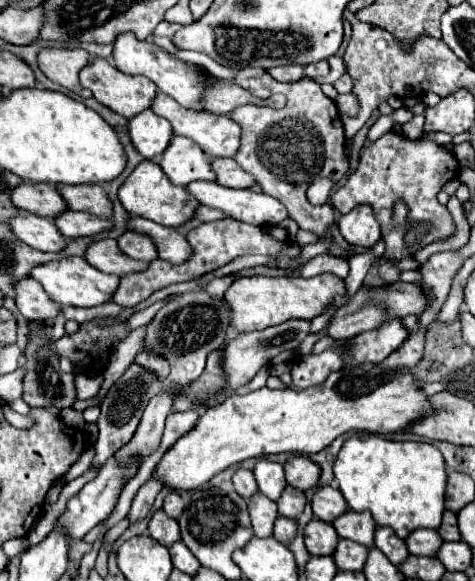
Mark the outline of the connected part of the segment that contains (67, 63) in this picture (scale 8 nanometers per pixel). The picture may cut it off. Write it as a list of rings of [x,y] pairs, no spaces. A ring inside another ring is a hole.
[[[42,49],[38,53],[38,67],[40,71],[54,83],[66,87],[68,91],[88,97],[90,93],[80,87],[78,71],[90,61],[88,51],[84,49]]]

